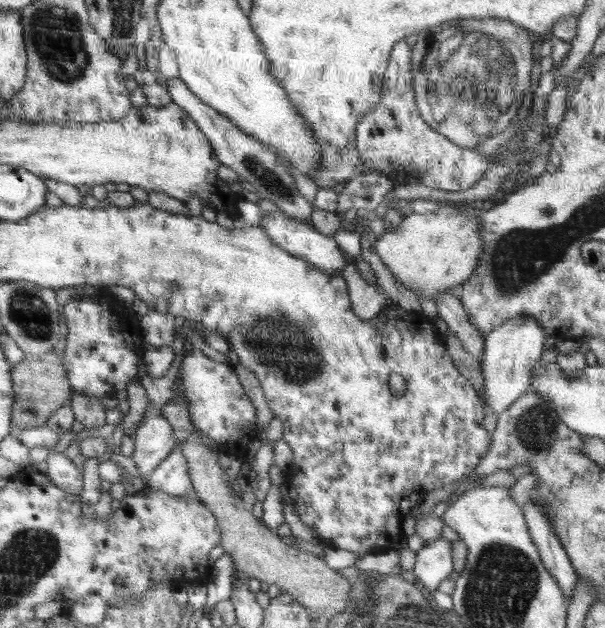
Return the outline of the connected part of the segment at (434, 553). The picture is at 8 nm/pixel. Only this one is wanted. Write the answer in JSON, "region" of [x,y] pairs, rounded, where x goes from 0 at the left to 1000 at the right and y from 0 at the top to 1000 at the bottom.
{"region":[[[724,855],[689,879],[681,912],[688,928],[706,946],[712,946],[747,914],[749,866],[750,863]]]}

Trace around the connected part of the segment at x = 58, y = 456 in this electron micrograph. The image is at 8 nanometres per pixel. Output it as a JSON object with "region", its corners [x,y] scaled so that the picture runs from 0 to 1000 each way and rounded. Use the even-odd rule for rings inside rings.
{"region":[[[86,718],[79,737],[79,758],[94,774],[119,787],[136,785],[137,753],[132,752],[127,732],[116,731],[109,720]]]}

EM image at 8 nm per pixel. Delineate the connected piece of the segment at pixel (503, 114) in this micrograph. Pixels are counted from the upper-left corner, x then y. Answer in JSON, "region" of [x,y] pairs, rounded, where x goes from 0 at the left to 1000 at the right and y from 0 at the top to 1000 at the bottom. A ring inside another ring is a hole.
{"region":[[[805,27],[803,30],[759,30],[732,35],[721,41],[702,45],[689,53],[689,67],[684,70],[684,119],[683,127],[691,127],[691,134],[683,134],[684,146],[691,146],[691,172],[698,172],[698,185],[717,197],[717,205],[742,218],[750,229],[767,236],[787,237],[802,229],[807,220],[813,220],[843,201],[846,188],[856,185],[856,175],[863,169],[869,143],[879,137],[883,121],[883,75],[889,75],[891,61],[871,49],[869,45],[850,38],[850,35],[828,32],[826,29]]]}

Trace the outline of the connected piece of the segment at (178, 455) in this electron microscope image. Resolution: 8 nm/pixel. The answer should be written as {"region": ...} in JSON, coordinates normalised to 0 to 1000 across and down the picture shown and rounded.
{"region":[[[294,712],[276,731],[261,739],[256,750],[243,761],[243,772],[251,782],[274,783],[283,788],[319,788],[309,732]]]}

